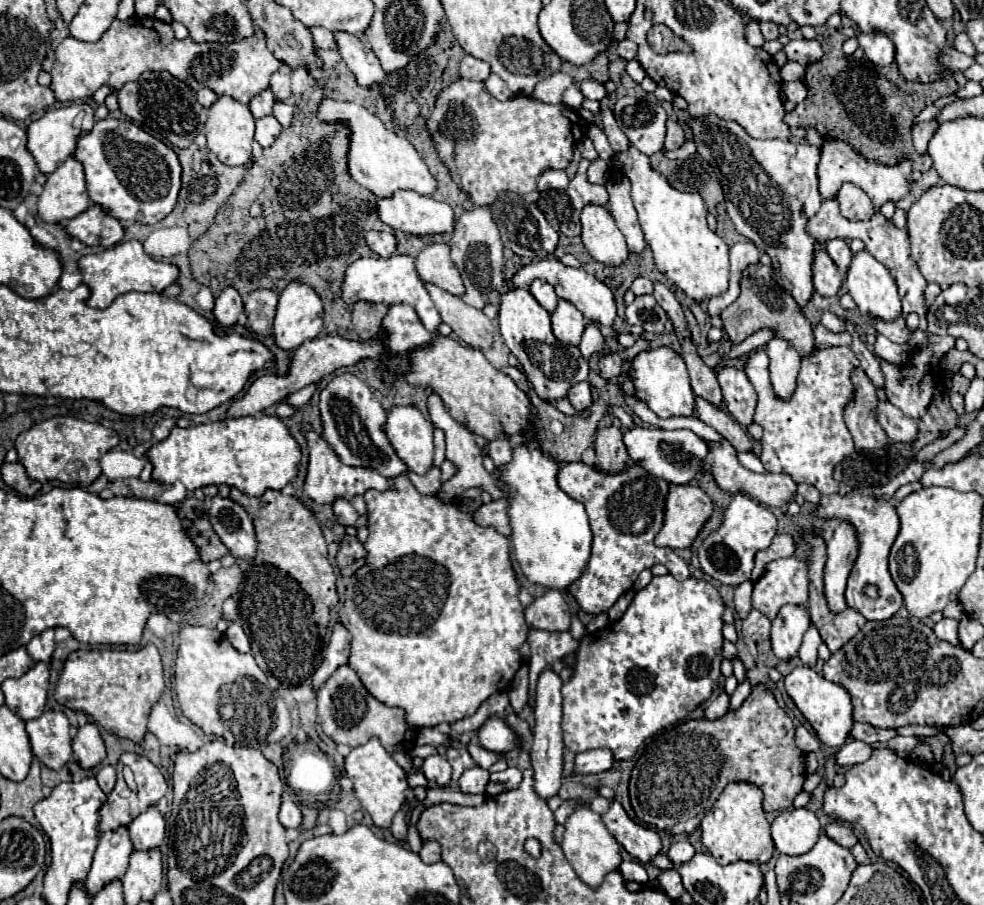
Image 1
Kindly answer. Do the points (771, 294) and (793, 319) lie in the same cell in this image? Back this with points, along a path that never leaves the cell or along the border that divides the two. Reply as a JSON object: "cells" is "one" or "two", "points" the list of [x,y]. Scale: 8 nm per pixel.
{"cells":"one","points":[[781,308]]}

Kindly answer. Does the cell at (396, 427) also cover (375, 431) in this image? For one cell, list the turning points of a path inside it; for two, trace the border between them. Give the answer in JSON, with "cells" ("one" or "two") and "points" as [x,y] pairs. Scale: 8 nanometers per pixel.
{"cells":"two","points":[[387,412],[385,425],[387,437],[397,455],[407,464],[407,467],[417,473],[417,475],[426,475],[434,469],[434,466]]}

